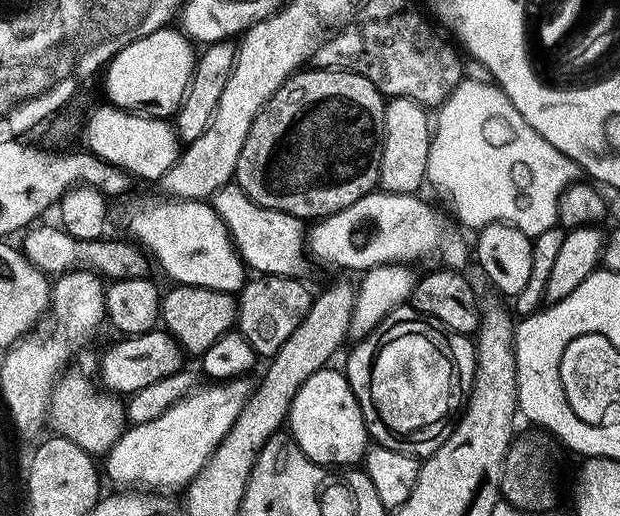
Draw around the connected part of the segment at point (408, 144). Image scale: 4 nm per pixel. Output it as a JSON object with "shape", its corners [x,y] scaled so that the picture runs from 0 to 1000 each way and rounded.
{"shape":[[[639,186],[623,194],[619,221],[619,275],[613,306],[610,353],[618,372],[668,376],[687,349],[687,324],[694,297],[697,233],[687,227],[689,211],[660,186]]]}

